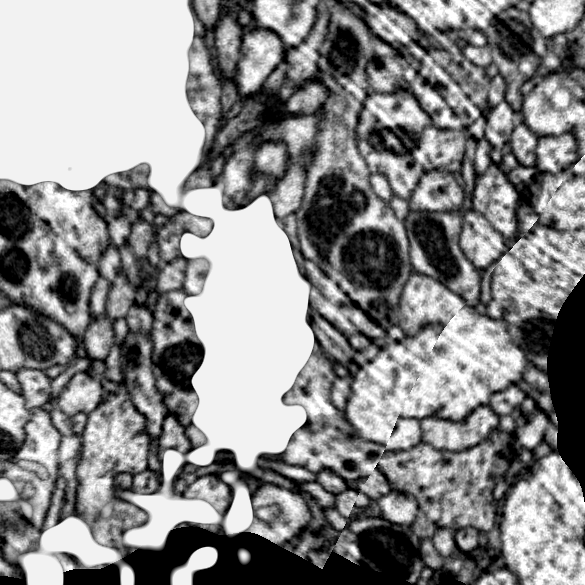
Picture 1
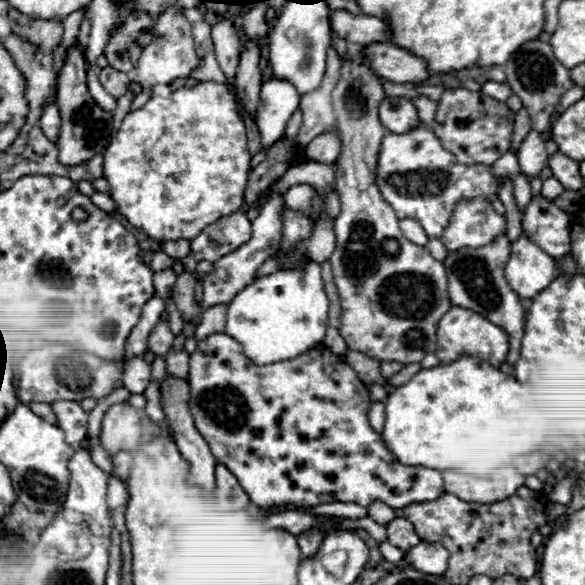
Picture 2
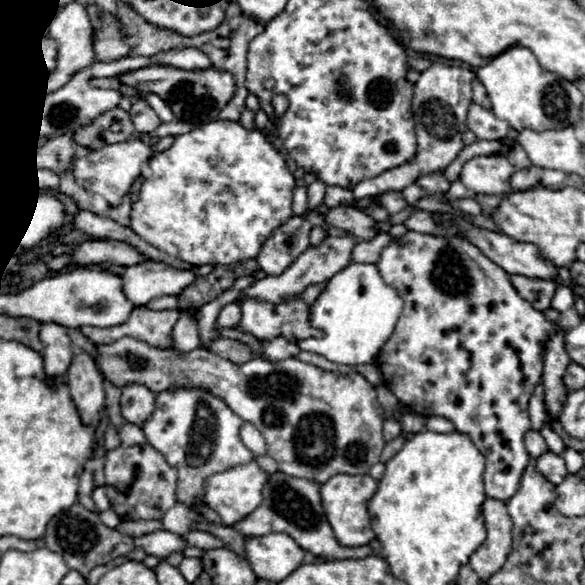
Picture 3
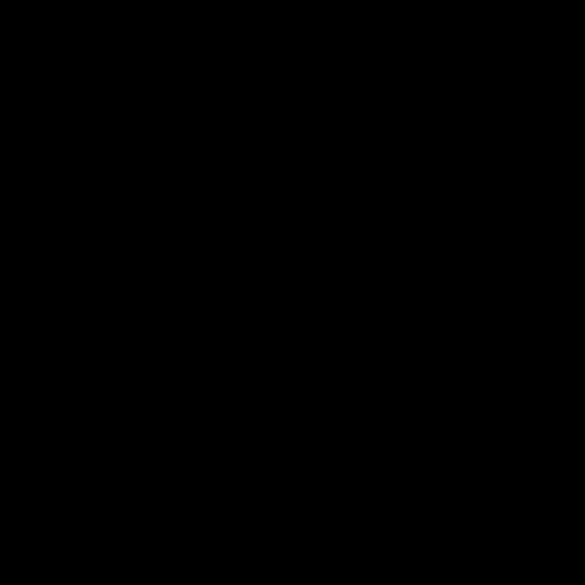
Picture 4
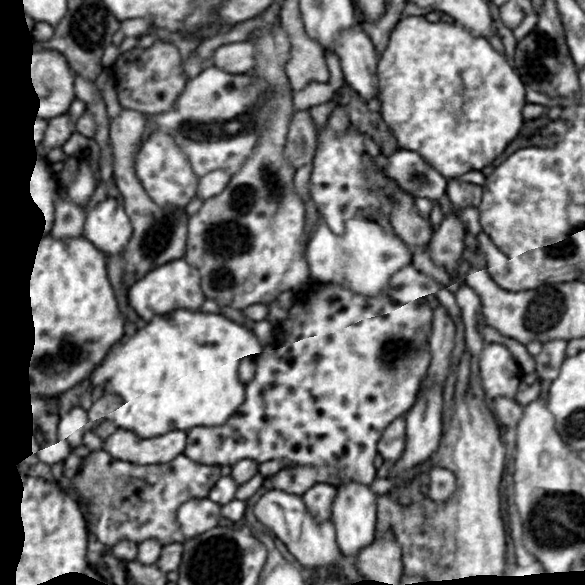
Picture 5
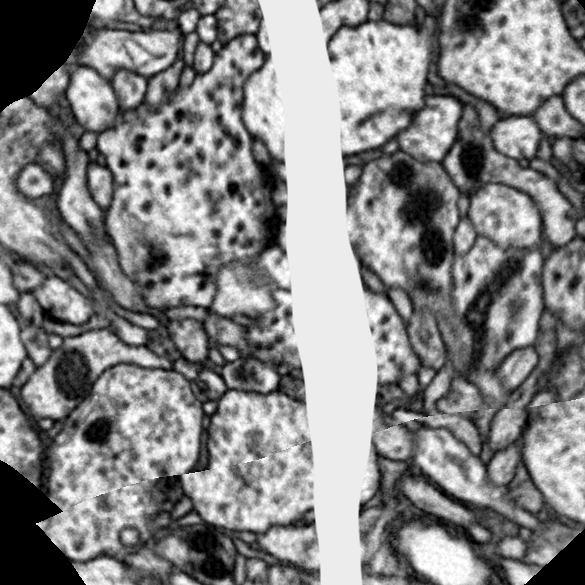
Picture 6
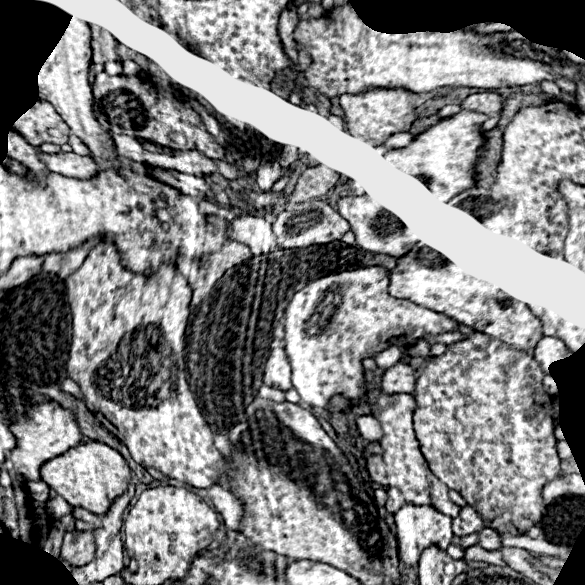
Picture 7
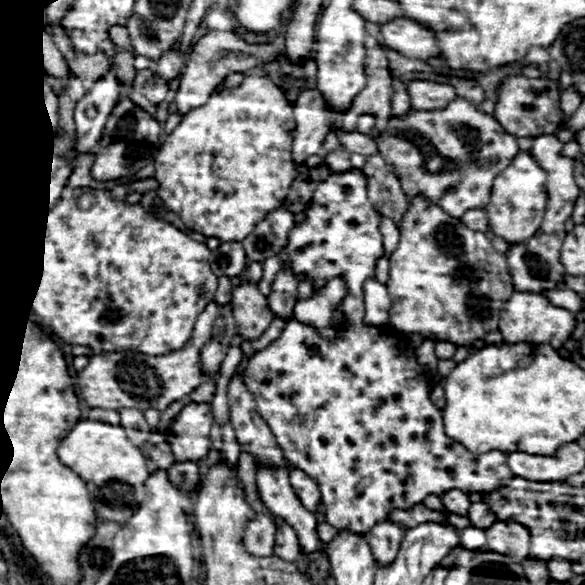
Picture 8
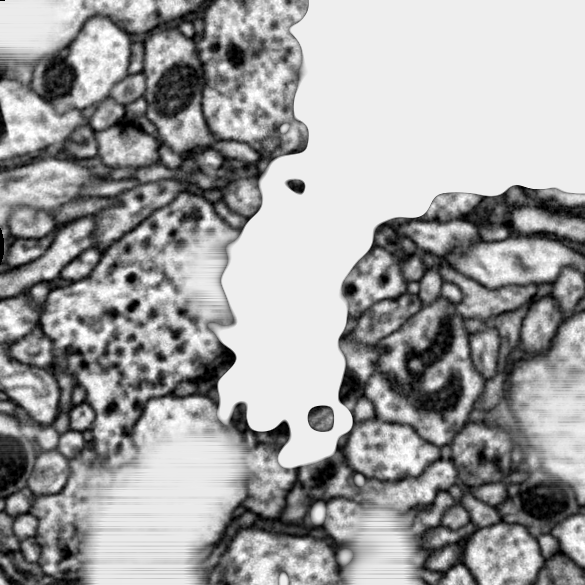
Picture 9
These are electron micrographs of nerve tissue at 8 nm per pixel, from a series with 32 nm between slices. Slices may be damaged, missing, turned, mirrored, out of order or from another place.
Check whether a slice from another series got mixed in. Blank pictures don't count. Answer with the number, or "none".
7

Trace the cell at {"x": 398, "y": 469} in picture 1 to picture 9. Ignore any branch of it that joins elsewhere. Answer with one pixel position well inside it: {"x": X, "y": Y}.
{"x": 78, "y": 540}

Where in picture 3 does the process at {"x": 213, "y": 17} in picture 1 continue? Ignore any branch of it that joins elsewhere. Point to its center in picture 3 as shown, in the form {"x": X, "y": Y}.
{"x": 97, "y": 226}

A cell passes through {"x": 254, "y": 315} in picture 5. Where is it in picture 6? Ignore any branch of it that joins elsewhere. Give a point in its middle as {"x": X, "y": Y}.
{"x": 351, "y": 175}

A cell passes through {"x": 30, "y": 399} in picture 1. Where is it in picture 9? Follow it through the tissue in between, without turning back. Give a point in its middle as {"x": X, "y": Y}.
{"x": 131, "y": 88}

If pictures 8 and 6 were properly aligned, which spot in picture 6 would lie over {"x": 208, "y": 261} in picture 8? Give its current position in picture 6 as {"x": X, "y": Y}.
{"x": 195, "y": 398}

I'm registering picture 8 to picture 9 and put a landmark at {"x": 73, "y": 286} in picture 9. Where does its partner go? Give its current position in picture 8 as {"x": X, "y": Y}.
{"x": 325, "y": 499}

